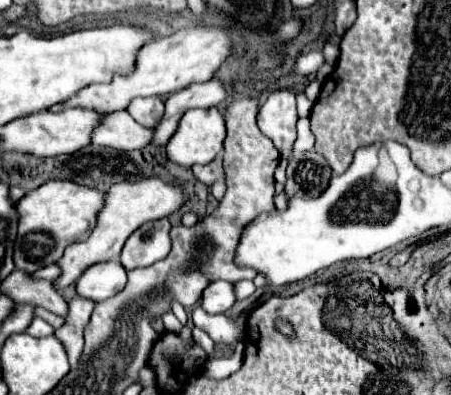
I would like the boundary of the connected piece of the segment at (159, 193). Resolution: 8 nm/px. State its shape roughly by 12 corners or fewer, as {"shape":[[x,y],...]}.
{"shape":[[160,178],[104,194],[90,238],[56,262],[54,290],[96,262],[118,260],[126,238],[170,216],[186,196]]}

